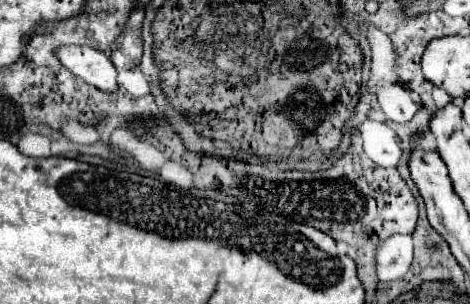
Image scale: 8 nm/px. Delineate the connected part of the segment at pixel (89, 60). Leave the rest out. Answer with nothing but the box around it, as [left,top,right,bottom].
[58,47,116,93]

